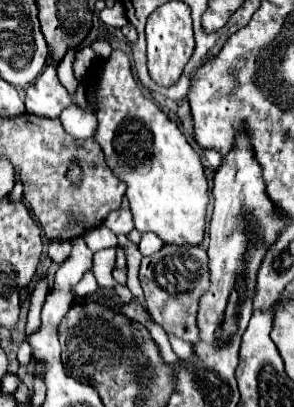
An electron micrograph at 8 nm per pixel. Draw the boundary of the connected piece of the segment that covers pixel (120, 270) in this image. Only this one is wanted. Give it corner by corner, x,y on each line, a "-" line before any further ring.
119,246
119,260
115,264
115,270
113,270
113,278
119,278
119,284
125,284
127,280
127,266
125,266
125,252
123,248

